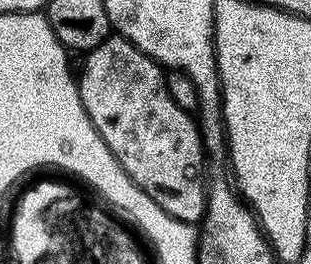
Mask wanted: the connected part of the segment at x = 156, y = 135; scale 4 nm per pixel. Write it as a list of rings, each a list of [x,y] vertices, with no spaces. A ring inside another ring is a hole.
[[[113,33],[102,41],[92,51],[83,56],[84,72],[78,75],[78,86],[82,105],[102,141],[114,153],[118,165],[170,217],[178,217],[183,223],[199,224],[204,217],[204,210],[208,204],[208,183],[204,179],[204,159],[206,152],[204,140],[200,137],[200,124],[189,112],[178,105],[174,105],[174,97],[170,97],[168,86],[164,80],[165,68],[155,59],[142,53],[131,41],[119,33]]]

